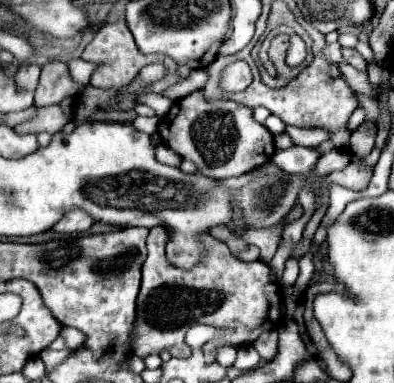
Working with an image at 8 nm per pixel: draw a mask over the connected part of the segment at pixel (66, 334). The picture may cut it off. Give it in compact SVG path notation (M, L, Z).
M62 327L60 337L66 341L66 347L68 347L70 351L78 349L78 347L84 343L84 333L78 331L78 329L72 329L72 327Z

